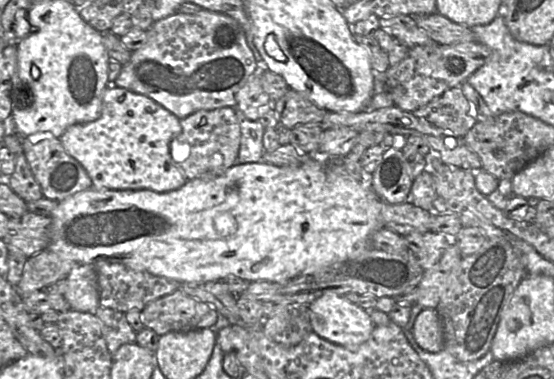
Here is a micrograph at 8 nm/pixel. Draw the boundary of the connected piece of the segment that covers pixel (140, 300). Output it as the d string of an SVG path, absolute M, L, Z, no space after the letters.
M97 261L94 264L99 288L99 305L120 312L141 311L148 303L169 295L181 287L181 282L145 271L133 270L121 263Z

